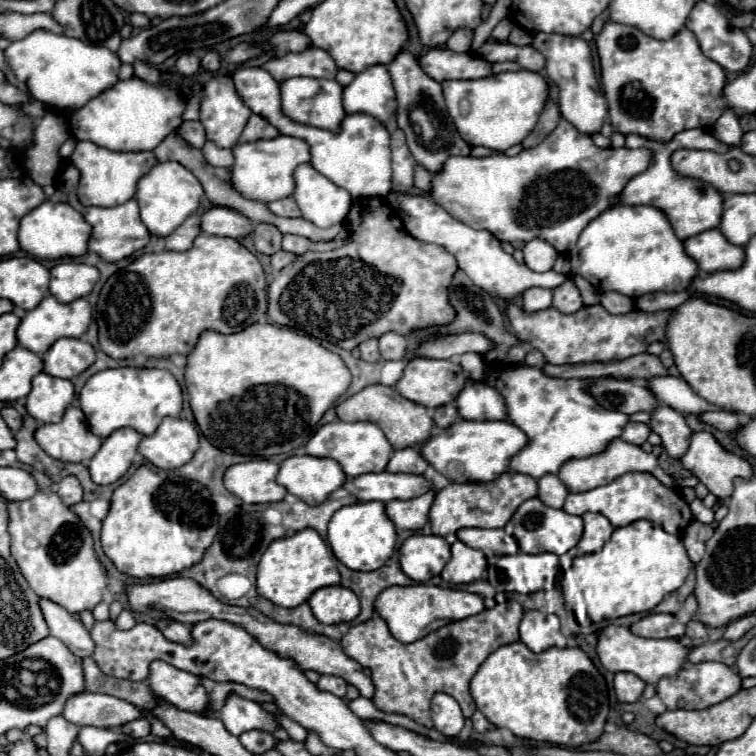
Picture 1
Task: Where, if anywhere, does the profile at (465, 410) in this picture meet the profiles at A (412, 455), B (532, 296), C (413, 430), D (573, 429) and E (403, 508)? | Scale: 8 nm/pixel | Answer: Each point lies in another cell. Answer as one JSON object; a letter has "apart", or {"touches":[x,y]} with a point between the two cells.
{"A":"apart","B":"apart","C":"apart","D":{"touches":[502,396]},"E":"apart"}

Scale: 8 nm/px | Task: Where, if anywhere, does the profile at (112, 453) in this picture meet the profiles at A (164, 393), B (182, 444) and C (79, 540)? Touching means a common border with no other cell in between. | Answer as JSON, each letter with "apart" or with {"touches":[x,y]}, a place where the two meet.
{"A":{"touches":[122,427]},"B":{"touches":[138,445]},"C":"apart"}

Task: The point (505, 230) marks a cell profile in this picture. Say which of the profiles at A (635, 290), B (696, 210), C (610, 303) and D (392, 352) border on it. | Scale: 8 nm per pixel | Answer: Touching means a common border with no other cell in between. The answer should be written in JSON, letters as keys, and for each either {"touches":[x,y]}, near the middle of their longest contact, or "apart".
{"A":{"touches":[587,224]},"B":{"touches":[639,172]},"C":"apart","D":"apart"}

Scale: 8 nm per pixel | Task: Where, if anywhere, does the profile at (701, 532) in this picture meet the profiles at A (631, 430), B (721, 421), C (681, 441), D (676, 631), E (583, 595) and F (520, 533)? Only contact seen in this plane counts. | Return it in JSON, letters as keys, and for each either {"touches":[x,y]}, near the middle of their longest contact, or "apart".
{"A":"apart","B":"apart","C":"apart","D":"apart","E":{"touches":[686,551]},"F":"apart"}

